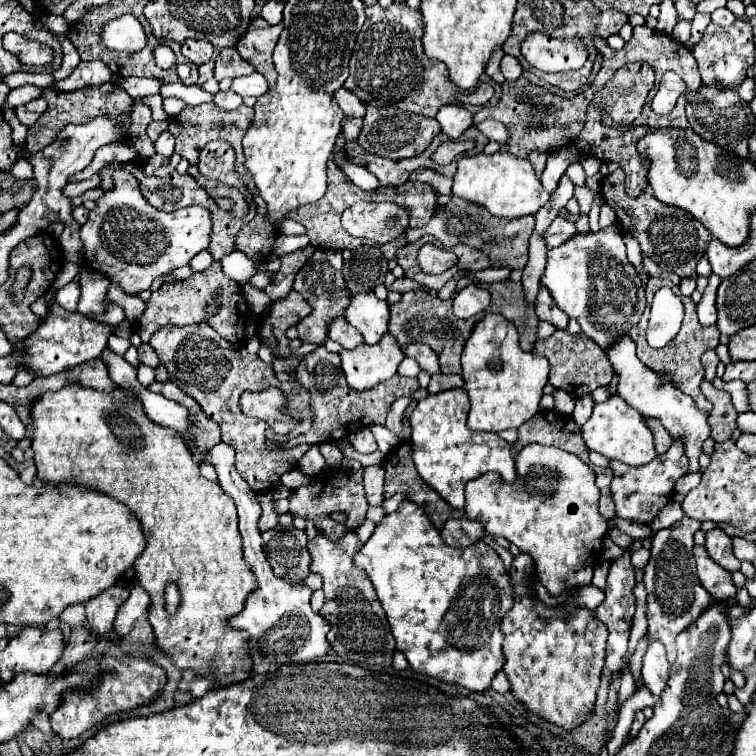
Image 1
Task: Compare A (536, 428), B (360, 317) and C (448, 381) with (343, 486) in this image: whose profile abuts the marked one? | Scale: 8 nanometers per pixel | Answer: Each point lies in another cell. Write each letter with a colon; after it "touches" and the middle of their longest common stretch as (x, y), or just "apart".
A: apart
B: apart
C: apart

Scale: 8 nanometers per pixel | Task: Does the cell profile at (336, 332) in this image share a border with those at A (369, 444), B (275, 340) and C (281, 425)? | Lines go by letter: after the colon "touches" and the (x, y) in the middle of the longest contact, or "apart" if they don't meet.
A: apart
B: apart
C: apart

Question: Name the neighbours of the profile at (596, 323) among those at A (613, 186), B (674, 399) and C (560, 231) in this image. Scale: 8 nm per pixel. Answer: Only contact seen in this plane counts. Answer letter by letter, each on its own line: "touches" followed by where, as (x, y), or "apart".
A: touches (619, 228)
B: touches (616, 341)
C: touches (564, 241)

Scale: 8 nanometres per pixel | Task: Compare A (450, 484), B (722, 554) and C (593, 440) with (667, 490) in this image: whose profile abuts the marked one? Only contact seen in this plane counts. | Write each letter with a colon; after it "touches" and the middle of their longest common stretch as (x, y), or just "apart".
A: apart
B: apart
C: touches (633, 465)

